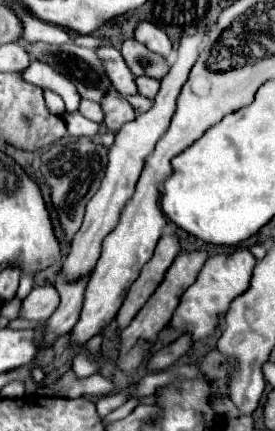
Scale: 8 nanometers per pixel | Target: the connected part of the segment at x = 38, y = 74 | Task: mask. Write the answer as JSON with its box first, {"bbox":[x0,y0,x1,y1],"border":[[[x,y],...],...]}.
{"bbox":[24,60,80,112],"border":[[[34,60],[28,66],[28,70],[24,70],[24,80],[30,82],[30,84],[36,84],[40,88],[46,88],[46,90],[60,94],[62,100],[66,102],[66,112],[78,110],[80,96],[78,96],[76,88],[66,78],[62,78],[62,74],[58,74],[58,70],[54,70],[52,66]]]}

